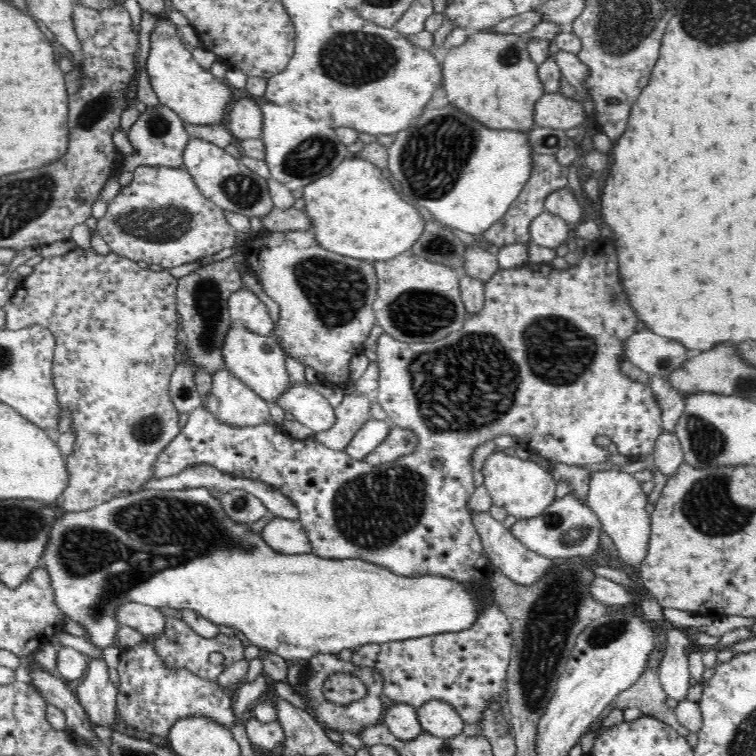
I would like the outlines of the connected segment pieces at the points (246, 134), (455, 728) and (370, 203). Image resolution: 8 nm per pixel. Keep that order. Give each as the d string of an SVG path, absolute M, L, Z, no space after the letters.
M234 97L232 104L228 107L230 107L230 112L226 116L226 127L236 140L261 138L264 117L262 117L262 109L258 102L248 99L248 97Z
M437 698L428 701L420 709L416 709L422 729L440 738L455 736L456 733L463 732L464 722L454 711L454 707Z
M354 156L353 159L344 160L344 162L342 162L342 164L340 164L340 166L338 166L338 168L336 168L329 176L324 176L323 178L312 182L312 184L308 184L308 186L304 188L306 212L308 212L308 216L310 216L312 222L314 222L314 234L316 234L316 239L314 240L315 243L318 243L318 246L342 256L349 256L350 258L358 260L367 260L371 263L378 260L390 260L390 258L394 258L394 256L410 251L412 244L416 243L419 240L419 237L424 233L425 220L414 206L411 206L402 200L402 196L399 196L398 192L394 190L394 186L390 184L390 180L392 179L389 176L384 176L382 172L385 171L378 169L372 162Z

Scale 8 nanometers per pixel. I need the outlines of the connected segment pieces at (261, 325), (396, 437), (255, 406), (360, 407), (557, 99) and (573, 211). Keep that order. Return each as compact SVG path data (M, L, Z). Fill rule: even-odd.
M241 288L235 291L228 300L230 318L235 323L248 328L250 332L256 332L260 336L267 336L271 329L268 308L262 300L252 291Z
M398 426L392 428L392 432L387 430L387 436L363 458L364 462L372 466L380 466L390 460L398 460L400 456L410 454L418 445L418 436L412 430L402 430Z
M226 367L212 372L211 393L203 407L217 422L235 427L253 427L268 423L268 404Z
M346 393L344 402L336 408L336 414L333 414L331 425L322 432L315 433L315 439L326 448L343 452L355 430L362 428L362 424L372 418L370 405L368 399L360 400L360 396L348 396Z
M558 93L542 94L534 104L534 123L547 129L562 130L567 133L575 133L577 126L582 126L582 122L587 120L586 111L583 105L568 97Z
M573 188L552 190L544 198L543 207L546 211L563 218L573 228L580 224L584 217L583 206L576 198Z

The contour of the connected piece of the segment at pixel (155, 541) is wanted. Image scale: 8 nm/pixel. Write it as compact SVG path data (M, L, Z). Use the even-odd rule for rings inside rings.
M190 488L190 490L156 490L145 489L128 496L114 496L112 500L103 501L102 504L95 505L94 508L86 509L84 512L70 512L61 510L59 517L52 525L47 545L43 554L42 561L48 567L51 587L55 594L55 600L61 611L72 618L78 624L84 626L86 630L86 639L101 652L98 658L88 659L88 669L85 678L78 684L74 685L79 704L84 708L90 722L101 727L108 727L116 722L117 715L117 688L110 680L108 673L108 664L104 660L102 650L105 646L114 646L118 648L118 630L122 624L114 619L111 610L116 603L120 601L140 601L142 604L148 604L154 608L189 608L198 616L213 622L214 624L225 624L226 628L233 628L234 632L239 632L244 636L247 645L251 645L256 651L262 649L269 654L276 654L283 658L284 661L305 660L309 662L316 654L334 654L347 655L349 650L354 650L356 645L366 645L370 642L388 642L404 640L404 637L416 637L431 635L439 631L457 631L467 627L474 619L475 604L473 604L474 595L492 596L487 585L474 586L472 590L465 590L458 582L443 578L438 575L424 575L417 577L400 576L392 571L360 559L323 559L319 556L310 554L283 555L282 552L270 550L266 543L254 534L250 524L236 523L228 518L222 512L222 501L219 497L214 497L207 488Z

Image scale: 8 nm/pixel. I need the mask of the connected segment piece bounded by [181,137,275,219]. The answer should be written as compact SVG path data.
M188 137L181 149L181 158L184 171L197 184L199 192L220 209L237 212L250 219L252 216L262 218L270 214L270 210L275 207L270 197L267 180L251 172L241 159L232 157L218 145Z

